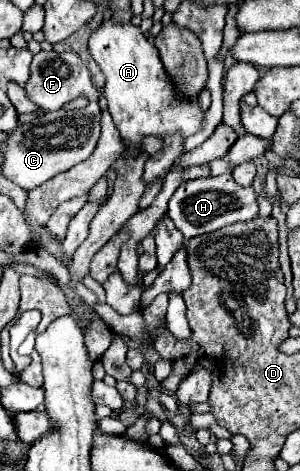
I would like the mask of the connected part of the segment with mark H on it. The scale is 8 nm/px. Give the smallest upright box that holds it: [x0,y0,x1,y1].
[168,173,258,239]

